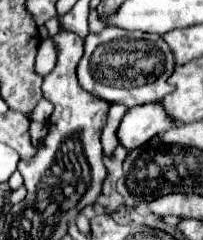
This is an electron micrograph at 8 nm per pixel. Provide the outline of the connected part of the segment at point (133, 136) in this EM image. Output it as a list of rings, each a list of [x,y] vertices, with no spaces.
[[[144,104],[140,108],[130,108],[126,112],[118,128],[118,140],[122,146],[132,150],[170,128],[174,128],[174,120],[168,116],[162,104]]]

